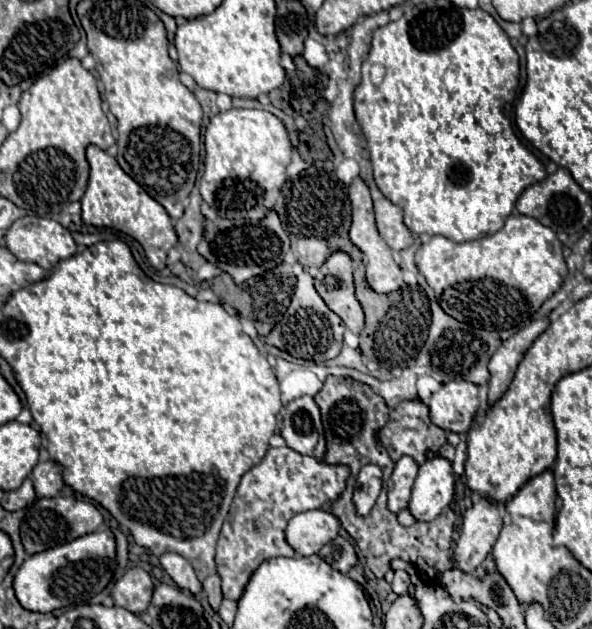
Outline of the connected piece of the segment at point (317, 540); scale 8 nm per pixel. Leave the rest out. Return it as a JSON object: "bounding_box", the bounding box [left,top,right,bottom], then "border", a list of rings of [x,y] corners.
{"bounding_box":[287,510,341,556],"border":[[[329,510],[301,512],[287,524],[287,542],[299,556],[313,556],[339,536],[341,522]]]}

